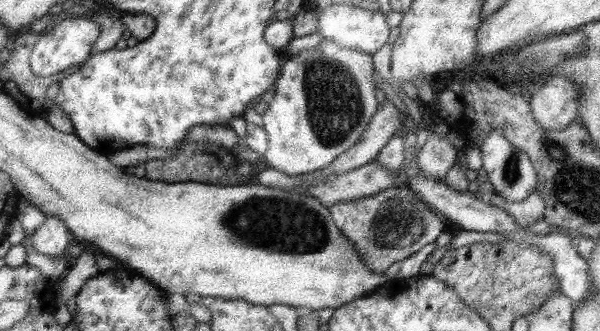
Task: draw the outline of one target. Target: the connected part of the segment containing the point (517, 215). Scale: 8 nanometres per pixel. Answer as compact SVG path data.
M536 192L529 194L522 202L506 202L495 193L487 195L485 200L501 208L520 227L530 227L536 221L543 220L545 202Z

